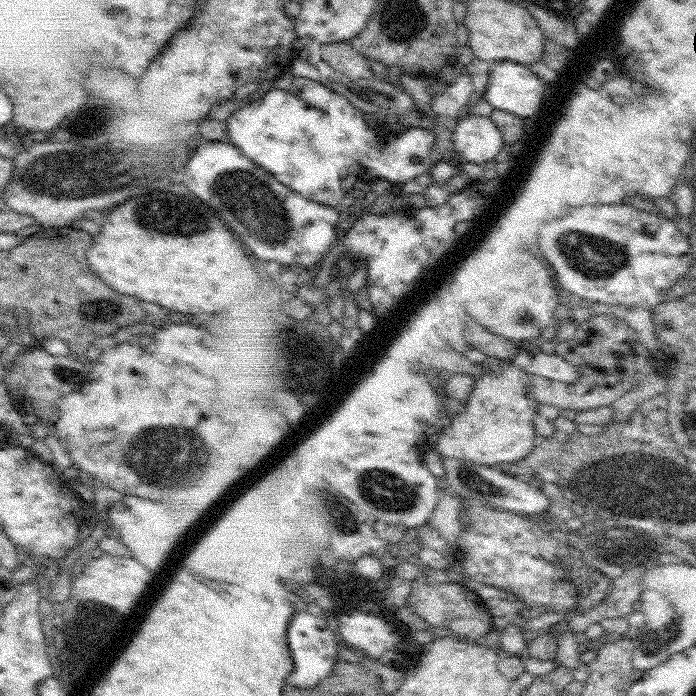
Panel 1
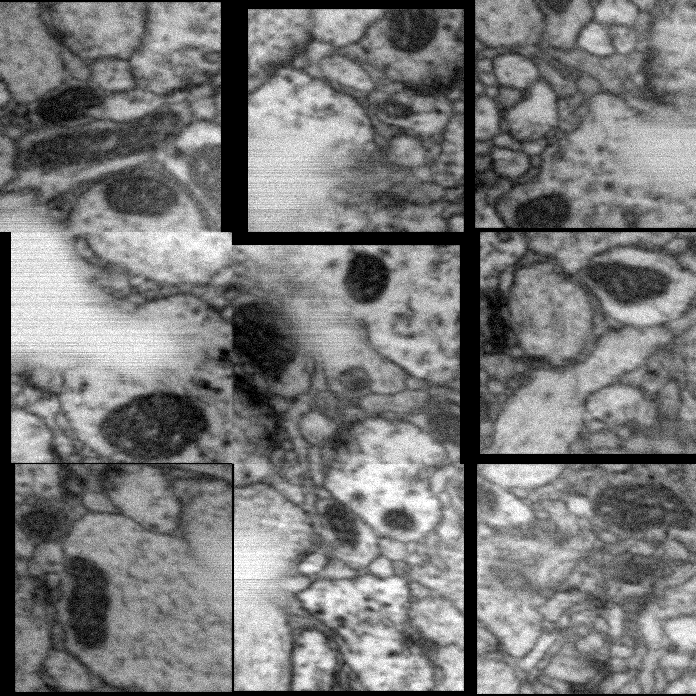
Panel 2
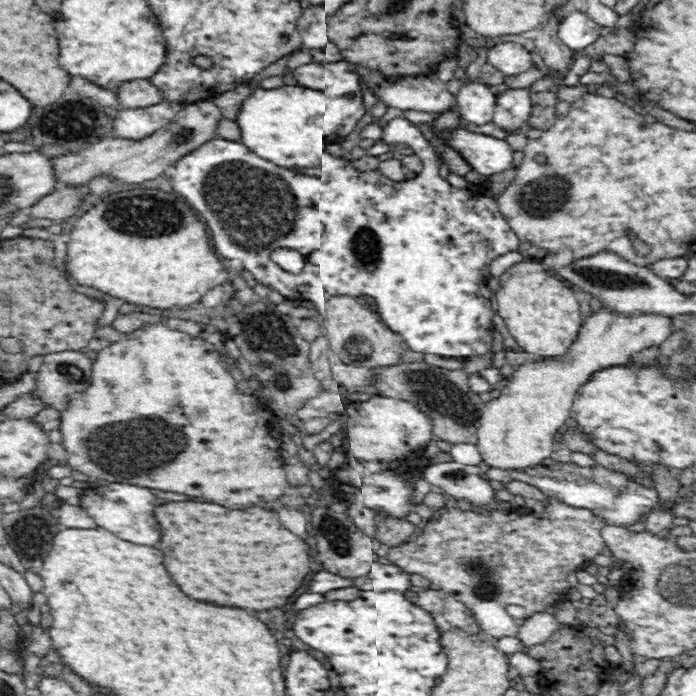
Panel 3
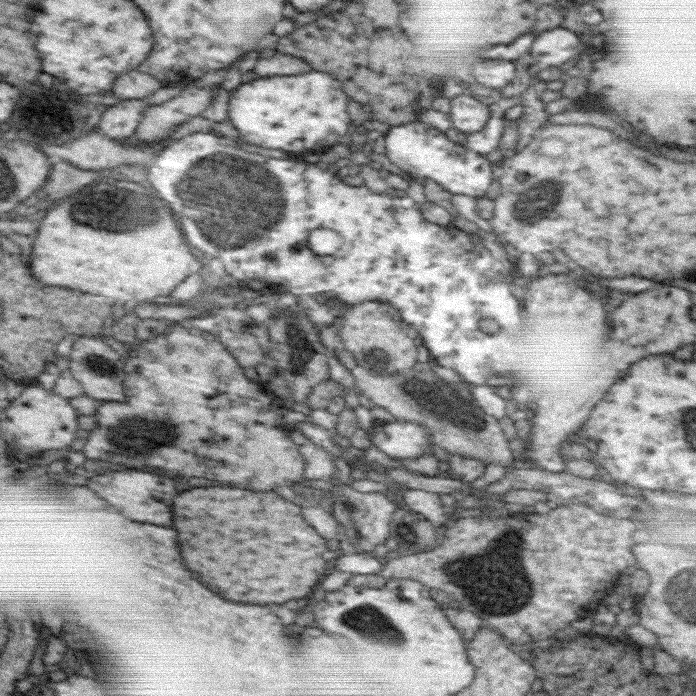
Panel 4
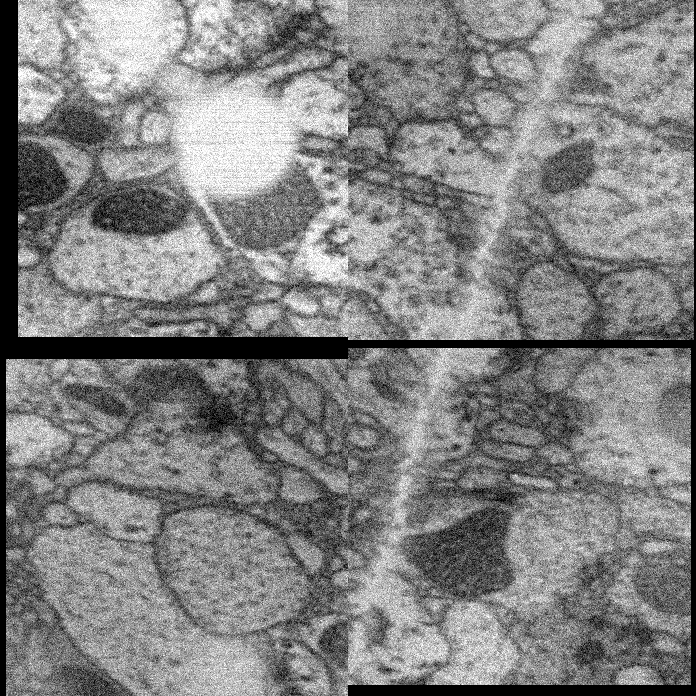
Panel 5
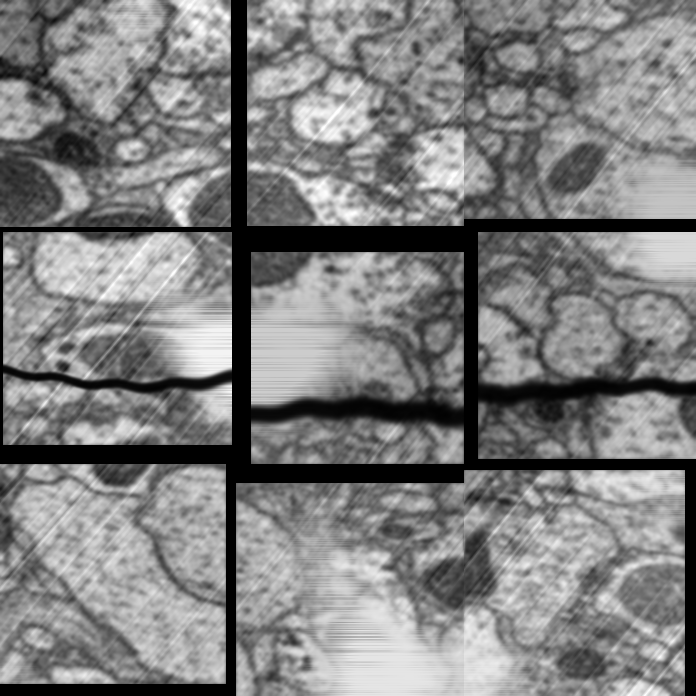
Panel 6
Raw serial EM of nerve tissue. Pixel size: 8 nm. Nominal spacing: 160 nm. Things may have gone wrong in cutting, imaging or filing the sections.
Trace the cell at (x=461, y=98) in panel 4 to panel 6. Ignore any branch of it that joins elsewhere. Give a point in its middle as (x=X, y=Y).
(x=507, y=100)

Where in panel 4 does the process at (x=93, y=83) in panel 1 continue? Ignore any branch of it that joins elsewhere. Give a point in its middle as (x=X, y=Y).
(x=133, y=85)

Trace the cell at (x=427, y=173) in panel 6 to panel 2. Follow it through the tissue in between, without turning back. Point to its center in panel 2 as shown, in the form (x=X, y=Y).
(x=506, y=164)

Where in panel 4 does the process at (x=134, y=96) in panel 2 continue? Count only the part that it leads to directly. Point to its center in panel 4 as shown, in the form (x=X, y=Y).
(x=120, y=120)

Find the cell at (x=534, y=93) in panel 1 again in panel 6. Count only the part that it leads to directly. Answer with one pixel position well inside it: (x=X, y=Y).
(x=525, y=57)

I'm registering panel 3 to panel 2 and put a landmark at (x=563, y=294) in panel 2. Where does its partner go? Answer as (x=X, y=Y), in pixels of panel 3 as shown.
(x=546, y=290)

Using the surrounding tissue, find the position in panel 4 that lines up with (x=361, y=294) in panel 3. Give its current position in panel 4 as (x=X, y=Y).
(x=381, y=306)

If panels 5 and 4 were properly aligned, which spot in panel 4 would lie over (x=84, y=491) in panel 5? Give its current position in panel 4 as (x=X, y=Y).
(x=100, y=472)

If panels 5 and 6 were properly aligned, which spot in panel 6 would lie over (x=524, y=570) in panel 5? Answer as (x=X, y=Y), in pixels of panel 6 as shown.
(x=515, y=582)

